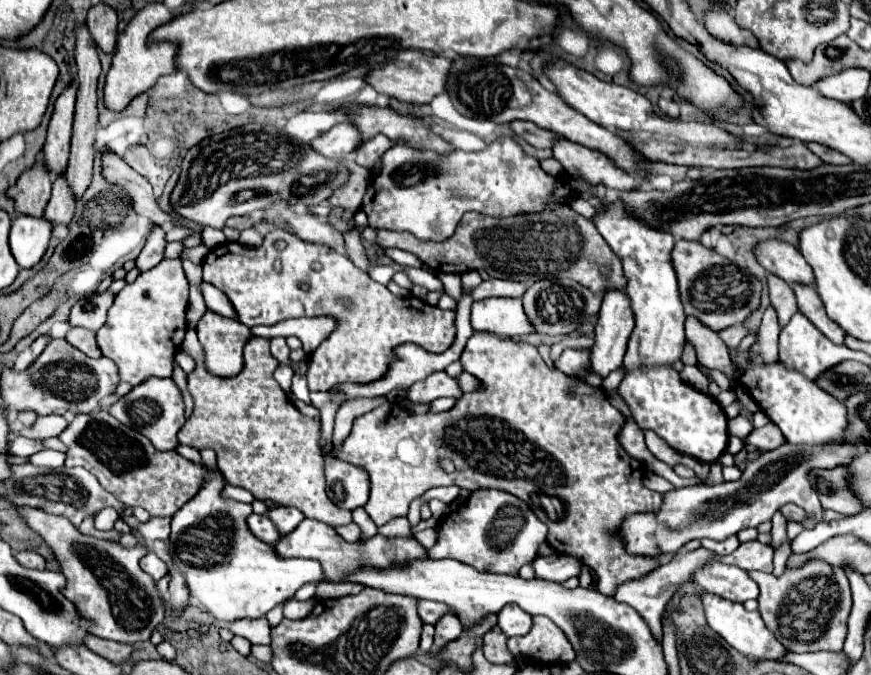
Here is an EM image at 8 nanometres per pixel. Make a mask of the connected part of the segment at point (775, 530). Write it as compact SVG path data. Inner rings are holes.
M776 513L772 517L772 547L778 547L786 539L786 519L782 513Z

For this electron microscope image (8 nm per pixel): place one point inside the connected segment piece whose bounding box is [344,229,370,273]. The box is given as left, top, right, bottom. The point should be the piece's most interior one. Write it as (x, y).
(354, 250)

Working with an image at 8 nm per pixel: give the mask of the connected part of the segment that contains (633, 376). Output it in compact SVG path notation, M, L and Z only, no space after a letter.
M620 201L606 203L606 209L598 211L594 219L596 229L624 265L624 275L628 279L626 289L636 321L624 357L624 369L628 373L620 383L618 393L630 405L640 429L652 429L678 453L714 463L720 459L728 443L728 417L716 399L686 385L680 381L678 373L668 367L668 363L680 359L686 341L686 313L682 309L676 271L670 257L674 237L628 217L622 207L624 205Z

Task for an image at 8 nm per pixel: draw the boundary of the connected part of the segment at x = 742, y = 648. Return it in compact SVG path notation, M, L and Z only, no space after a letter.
M702 591L700 593L700 599L702 599L702 605L704 605L704 613L706 613L706 621L708 625L728 643L732 645L736 651L740 651L742 655L750 657L750 659L780 659L782 655L786 655L788 651L778 643L778 639L774 639L774 635L766 629L762 617L758 611L746 611L742 603L734 603L734 601L728 601L728 599L722 599L718 595L712 595L712 593L706 593Z

